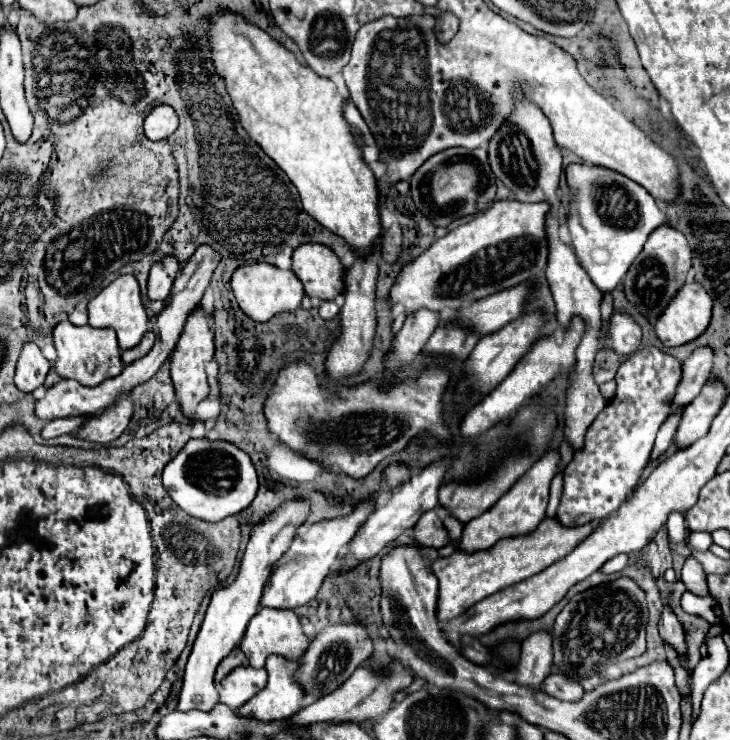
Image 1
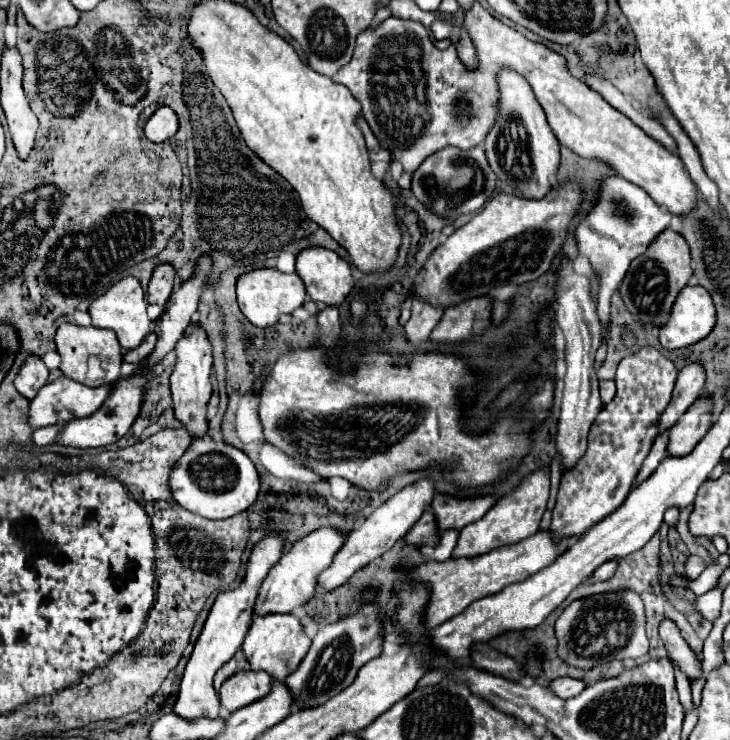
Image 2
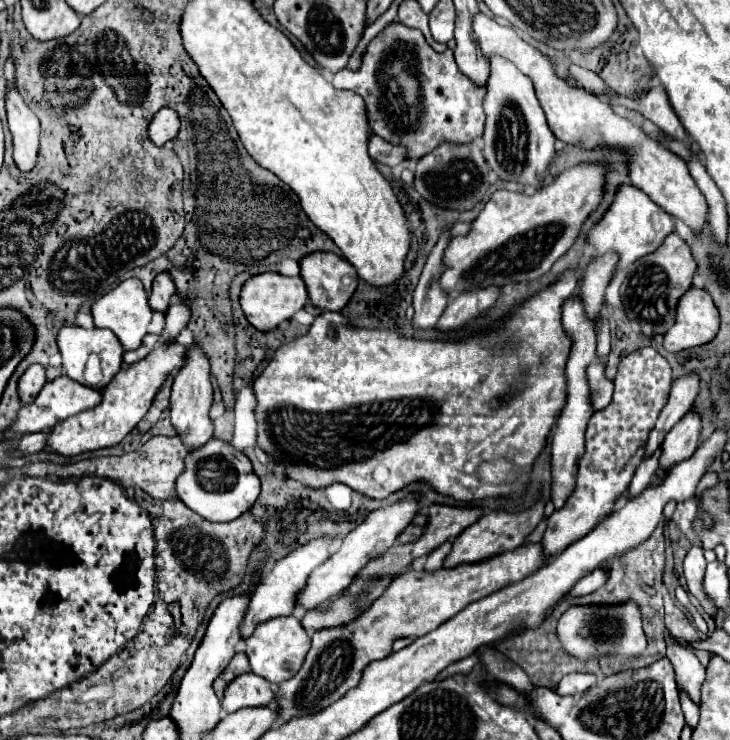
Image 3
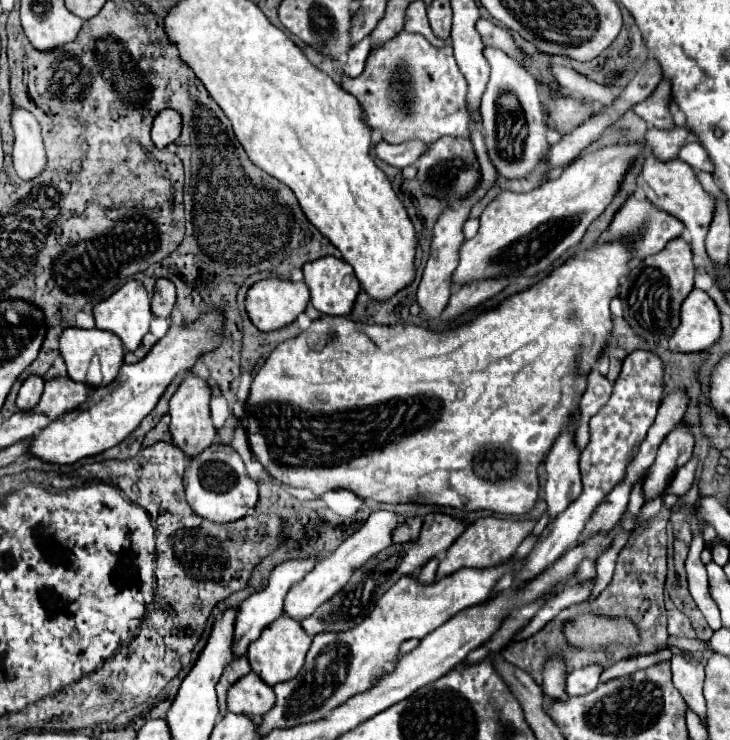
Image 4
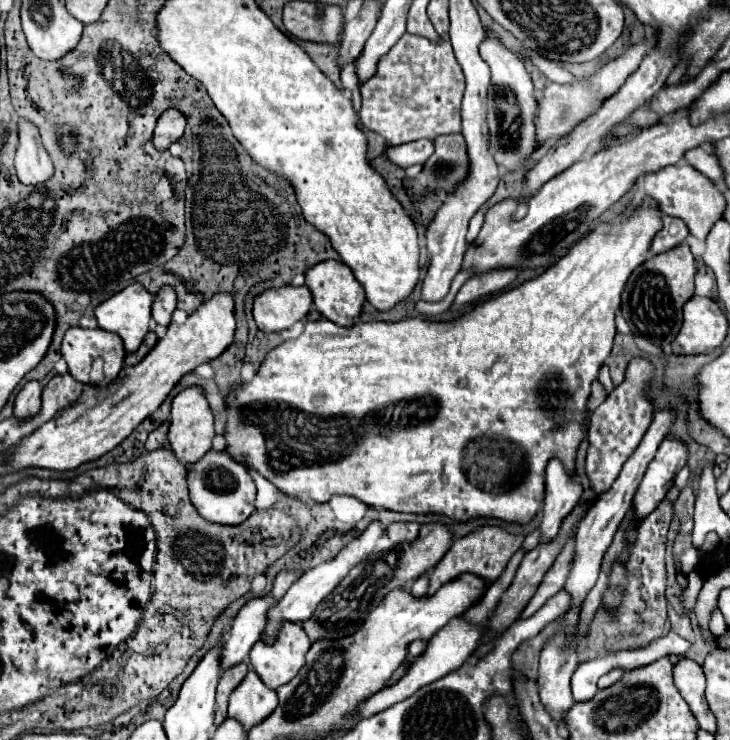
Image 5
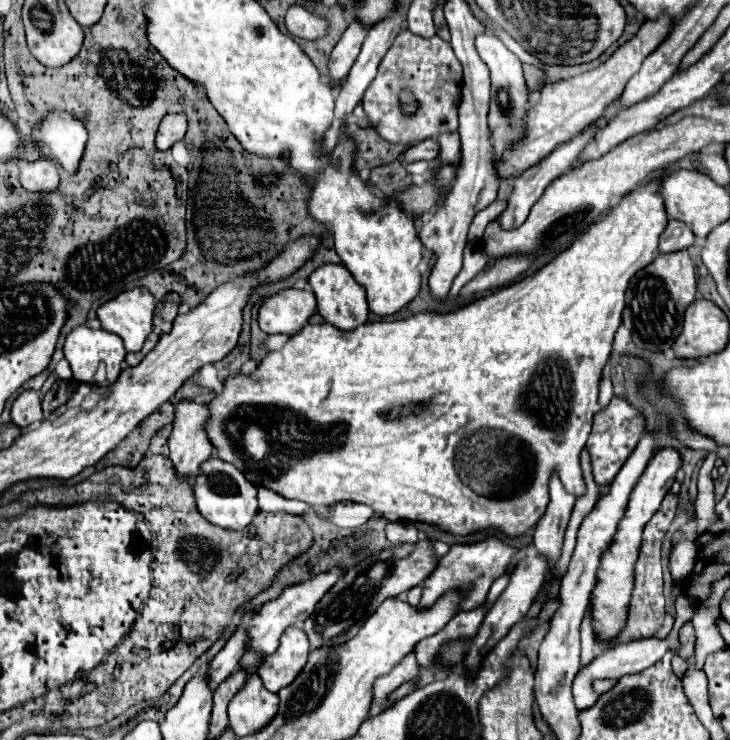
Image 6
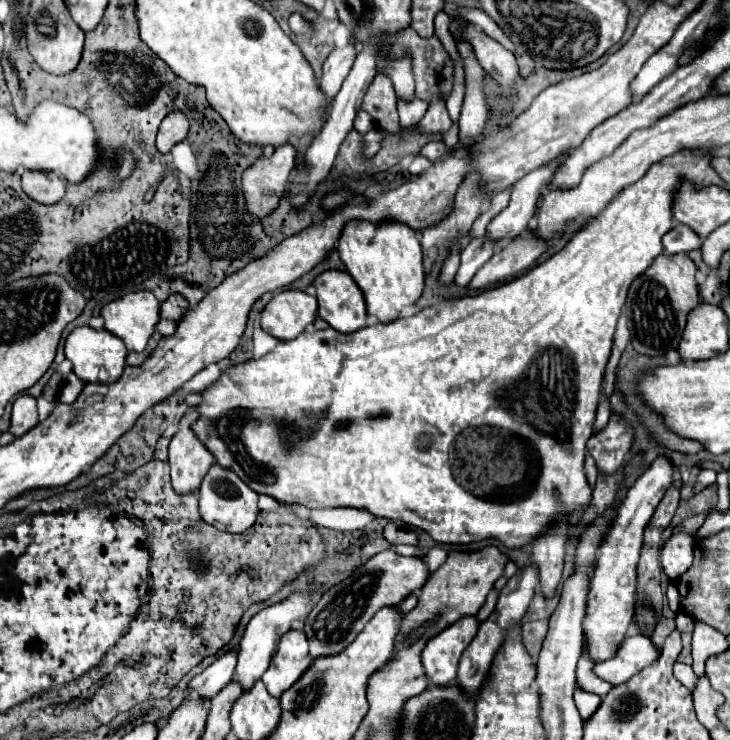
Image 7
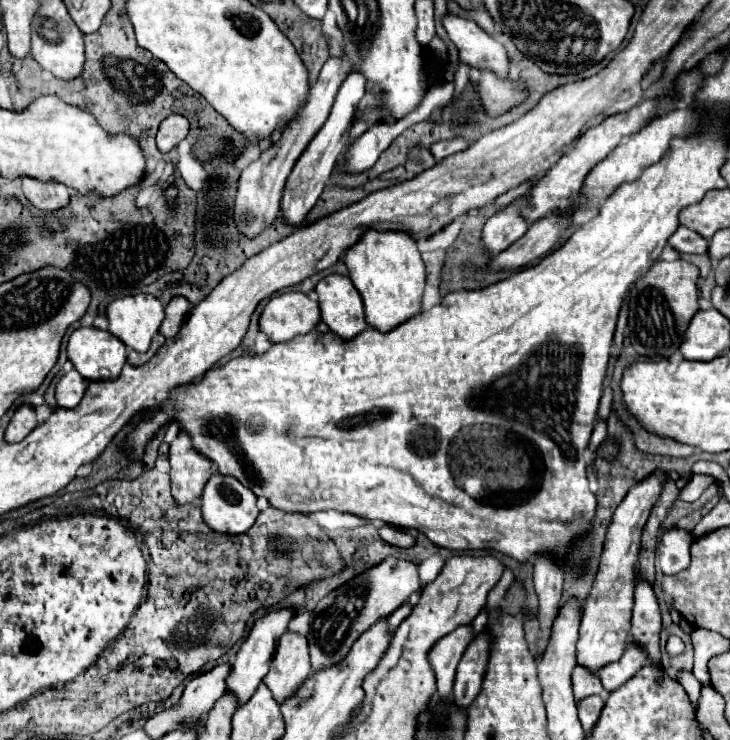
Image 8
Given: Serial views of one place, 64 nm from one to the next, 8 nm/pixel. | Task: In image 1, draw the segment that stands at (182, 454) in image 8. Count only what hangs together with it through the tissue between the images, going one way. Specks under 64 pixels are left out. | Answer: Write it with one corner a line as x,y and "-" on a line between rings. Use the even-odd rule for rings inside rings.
196,306
196,310
190,312
190,316
186,318
186,326
178,338
178,344
172,352
170,358
170,374
172,374
172,382
176,388
176,398
182,406
182,412
194,420
194,410
198,406
200,400
204,400
208,396
208,382
206,382
206,364
214,358
214,332
212,332
212,320
214,314
208,312
202,306

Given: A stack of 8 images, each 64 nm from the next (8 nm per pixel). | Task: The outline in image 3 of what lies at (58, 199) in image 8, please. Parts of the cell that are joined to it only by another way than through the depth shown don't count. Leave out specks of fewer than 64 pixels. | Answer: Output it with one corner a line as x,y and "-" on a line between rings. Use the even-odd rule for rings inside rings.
10,78
10,88
6,94
6,112
10,134
14,138
14,162
20,170
32,170
38,156
40,122
22,100
14,78

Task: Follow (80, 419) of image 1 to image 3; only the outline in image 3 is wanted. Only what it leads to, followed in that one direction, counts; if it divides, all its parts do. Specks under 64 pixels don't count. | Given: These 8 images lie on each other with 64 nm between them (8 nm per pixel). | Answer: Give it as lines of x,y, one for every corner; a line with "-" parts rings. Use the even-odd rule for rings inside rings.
32,432
32,434
24,434
20,444
18,444
18,452
16,454
32,454
32,452
40,452
44,448
44,440
48,440
48,432

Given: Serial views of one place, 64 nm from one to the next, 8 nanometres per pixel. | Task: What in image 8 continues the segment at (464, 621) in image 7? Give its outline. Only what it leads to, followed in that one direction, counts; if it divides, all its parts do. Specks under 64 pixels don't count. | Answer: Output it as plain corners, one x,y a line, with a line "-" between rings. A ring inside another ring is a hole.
460,626
452,630
450,634
442,636
434,648
428,652
428,662
436,674
436,686
438,698
440,700
450,700
452,696
452,684
454,684
454,674
456,666
466,650
466,646
472,642
474,632
472,626

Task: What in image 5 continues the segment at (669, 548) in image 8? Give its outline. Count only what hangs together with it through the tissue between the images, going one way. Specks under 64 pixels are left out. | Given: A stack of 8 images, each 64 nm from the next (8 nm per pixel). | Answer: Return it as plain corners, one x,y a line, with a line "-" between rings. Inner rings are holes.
688,548
682,558
680,558
680,564
682,564
682,572
688,574
694,570
694,566
700,562
700,554
694,550
694,548

